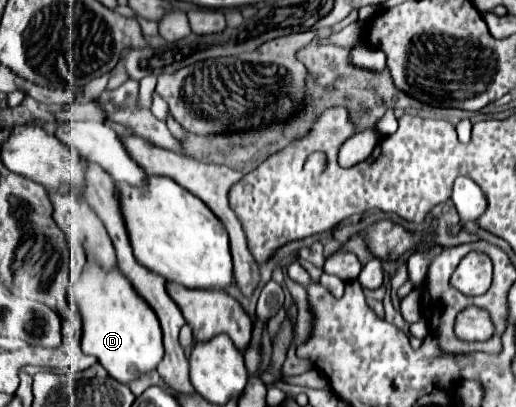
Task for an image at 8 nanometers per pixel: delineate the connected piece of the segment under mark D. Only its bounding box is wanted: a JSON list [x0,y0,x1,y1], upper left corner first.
[70,256,164,384]

